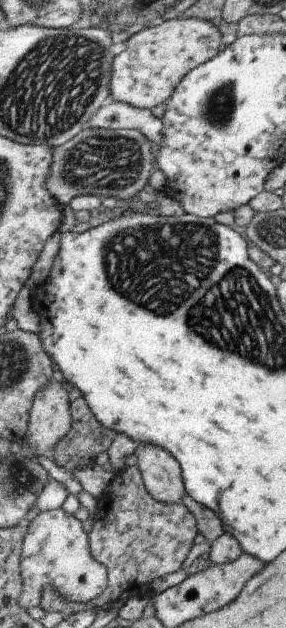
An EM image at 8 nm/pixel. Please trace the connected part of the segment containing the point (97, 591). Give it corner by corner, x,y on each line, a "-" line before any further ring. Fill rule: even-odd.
63,508
40,513
32,523
24,541
20,561
23,587
20,608
31,611
41,605
44,587
49,584
57,594
69,602
88,602
99,596
108,586
108,571
92,554
88,533
83,522

